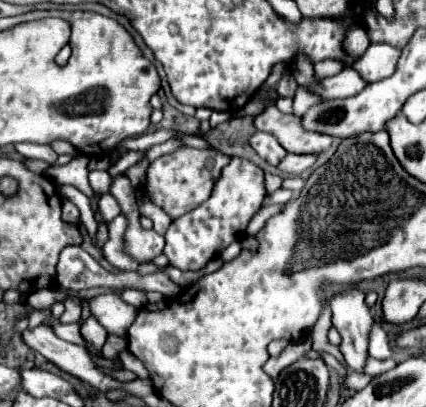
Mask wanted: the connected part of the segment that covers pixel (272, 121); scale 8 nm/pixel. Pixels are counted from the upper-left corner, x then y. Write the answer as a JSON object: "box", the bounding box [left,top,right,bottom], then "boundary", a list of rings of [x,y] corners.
{"box":[255,106,333,154],"boundary":[[[267,106],[255,118],[255,126],[261,132],[273,134],[287,152],[295,152],[295,154],[321,154],[331,146],[333,140],[327,134],[315,134],[303,130],[299,116],[284,114],[275,106]]]}

